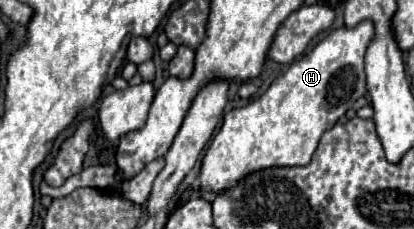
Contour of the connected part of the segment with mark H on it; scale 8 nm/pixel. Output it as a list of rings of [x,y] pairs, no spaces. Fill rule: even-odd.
[[[361,22],[351,30],[341,28],[329,32],[325,40],[277,78],[263,96],[243,108],[227,112],[201,164],[201,198],[213,202],[221,192],[235,188],[247,174],[257,170],[273,166],[307,166],[321,134],[365,94],[363,56],[371,36],[371,22]]]

